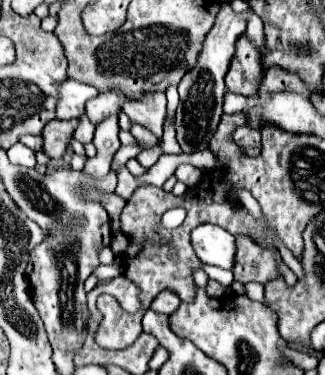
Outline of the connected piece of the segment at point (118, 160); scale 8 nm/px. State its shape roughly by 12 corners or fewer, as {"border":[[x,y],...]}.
{"border":[[144,143],[121,145],[113,157],[111,170],[116,173],[130,157],[144,151]]}

